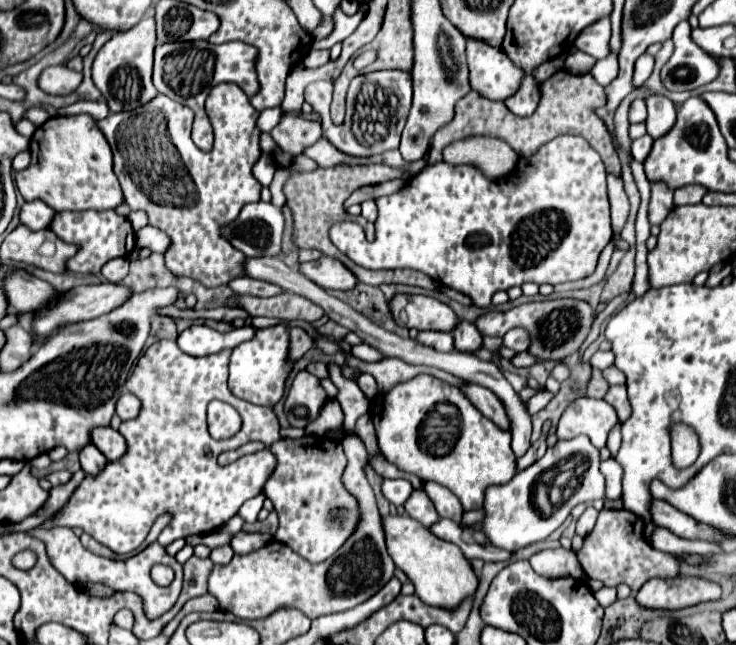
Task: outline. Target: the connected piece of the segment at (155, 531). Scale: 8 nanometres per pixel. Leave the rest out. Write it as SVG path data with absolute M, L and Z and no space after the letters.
M161 516L161 518L159 518L159 520L155 522L155 524L153 524L153 528L151 528L151 532L149 532L143 544L137 550L135 550L135 554L145 549L151 543L157 541L157 538L159 534L161 533L161 530L163 530L163 528L165 528L165 526L169 524L169 520L171 520L169 516Z

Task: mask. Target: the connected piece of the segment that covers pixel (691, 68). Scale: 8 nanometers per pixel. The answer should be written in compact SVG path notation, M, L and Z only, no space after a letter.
M679 22L675 26L672 41L675 42L675 52L661 70L663 86L667 90L695 90L717 78L717 62L713 56L693 44L689 22Z

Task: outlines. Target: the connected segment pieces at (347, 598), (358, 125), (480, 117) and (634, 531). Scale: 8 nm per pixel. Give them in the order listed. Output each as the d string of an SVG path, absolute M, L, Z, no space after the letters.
M355 432L347 434L341 444L347 456L347 468L341 480L349 494L355 496L361 512L353 536L349 536L349 540L341 546L341 550L337 550L337 554L333 554L333 558L327 558L321 564L303 560L289 546L281 546L277 540L271 540L249 554L235 554L229 564L215 566L209 576L209 594L217 598L223 612L231 612L237 618L265 618L281 606L293 606L315 620L323 614L343 612L365 602L377 594L377 590L381 590L389 578L393 578L395 564L385 548L381 514L363 472L367 464L365 444Z
M377 70L371 74L359 74L351 80L347 90L347 114L343 124L333 124L329 118L329 104L331 104L331 82L313 82L305 88L305 102L313 106L315 112L321 114L323 134L351 156L375 156L385 150L399 148L401 132L407 122L407 114L411 108L413 98L413 84L411 74L403 70Z
M559 70L553 78L549 78L547 82L543 82L543 96L541 102L537 106L537 110L527 116L515 116L507 110L507 106L501 100L487 100L481 98L473 92L469 92L467 102L457 102L455 106L455 116L453 120L449 120L441 130L437 130L437 134L433 136L431 142L431 150L429 150L429 164L441 162L441 150L461 138L467 138L471 134L485 134L485 136L497 136L503 138L505 142L509 142L515 152L519 156L529 156L535 154L535 150L539 146L543 146L545 142L561 136L561 134L577 134L587 138L587 142L599 152L605 168L609 174L619 176L621 174L621 162L617 152L611 146L611 134L607 132L603 120L595 114L597 108L601 108L605 104L605 92L603 86L599 86L591 74L583 74L583 76L573 76L567 70Z
M601 510L595 528L585 536L577 560L585 574L593 580L601 580L605 586L627 584L637 592L649 578L669 578L679 574L679 564L671 554L655 550L643 536L643 522L629 510Z

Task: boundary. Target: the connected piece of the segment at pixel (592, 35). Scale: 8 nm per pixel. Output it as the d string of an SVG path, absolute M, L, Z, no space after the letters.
M601 18L587 26L575 40L575 48L593 56L605 58L609 54L609 36L611 36L611 22L609 18Z

